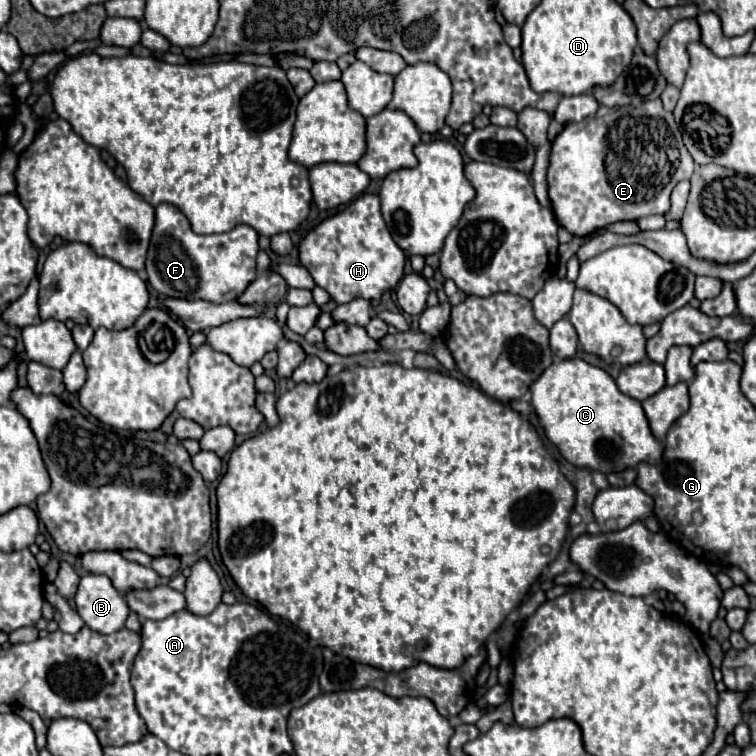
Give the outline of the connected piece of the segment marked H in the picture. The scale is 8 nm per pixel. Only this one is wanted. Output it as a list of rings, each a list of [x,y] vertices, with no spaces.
[[[363,193],[347,209],[313,227],[299,245],[299,259],[315,283],[327,289],[339,305],[359,297],[367,301],[381,299],[385,291],[399,283],[405,267],[405,251],[393,243],[379,211],[379,195],[375,193]]]

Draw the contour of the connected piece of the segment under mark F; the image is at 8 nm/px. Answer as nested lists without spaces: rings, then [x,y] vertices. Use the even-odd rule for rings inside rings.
[[[161,203],[155,207],[155,227],[147,251],[147,281],[165,297],[205,299],[209,303],[235,301],[255,279],[255,259],[259,253],[257,239],[257,231],[249,225],[237,225],[227,233],[197,235],[193,233],[189,219],[177,207]]]

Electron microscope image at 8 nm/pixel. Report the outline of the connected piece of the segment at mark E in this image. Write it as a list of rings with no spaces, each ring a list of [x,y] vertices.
[[[647,99],[639,107],[625,105],[609,109],[601,117],[571,121],[551,143],[551,157],[547,169],[549,201],[555,219],[561,227],[577,237],[591,235],[595,229],[617,221],[637,221],[647,215],[665,215],[669,211],[671,189],[693,175],[693,157],[683,145],[681,131],[661,99]]]

